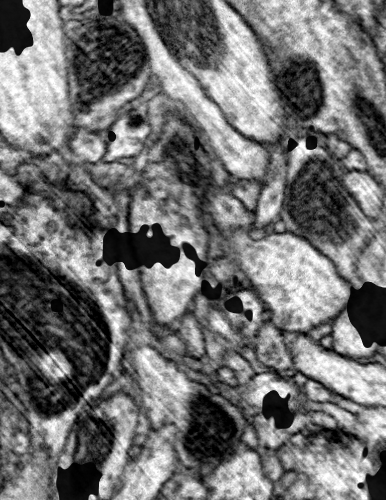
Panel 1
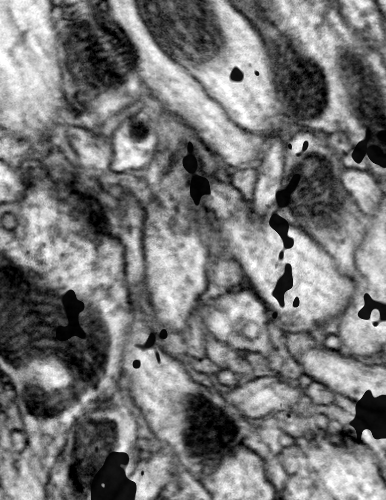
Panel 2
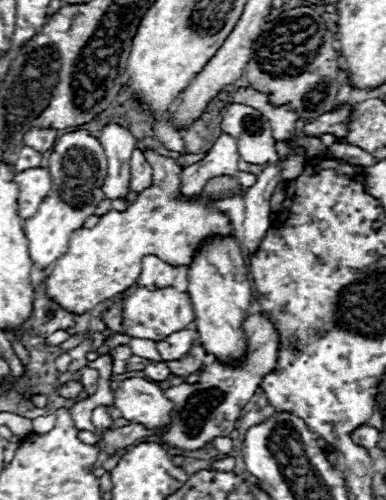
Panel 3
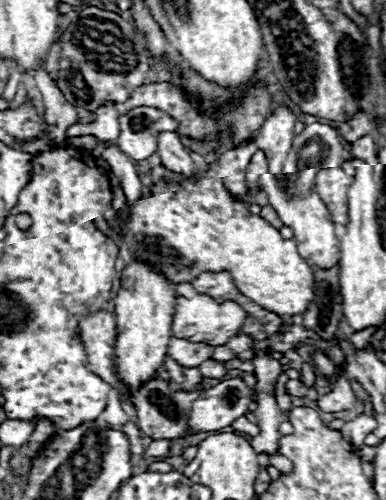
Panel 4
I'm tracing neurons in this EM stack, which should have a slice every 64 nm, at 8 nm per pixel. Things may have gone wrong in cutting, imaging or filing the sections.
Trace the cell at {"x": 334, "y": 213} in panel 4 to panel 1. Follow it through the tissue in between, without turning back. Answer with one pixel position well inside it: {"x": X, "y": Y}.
{"x": 366, "y": 191}

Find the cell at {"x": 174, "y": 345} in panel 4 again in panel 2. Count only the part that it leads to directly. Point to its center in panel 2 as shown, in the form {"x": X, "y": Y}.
{"x": 230, "y": 360}

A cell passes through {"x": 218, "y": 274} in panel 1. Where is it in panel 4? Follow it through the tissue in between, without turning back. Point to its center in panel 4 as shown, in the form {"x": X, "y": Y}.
{"x": 217, "y": 285}

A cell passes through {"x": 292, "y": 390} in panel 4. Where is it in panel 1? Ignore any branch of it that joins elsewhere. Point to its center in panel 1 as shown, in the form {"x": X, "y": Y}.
{"x": 313, "y": 392}

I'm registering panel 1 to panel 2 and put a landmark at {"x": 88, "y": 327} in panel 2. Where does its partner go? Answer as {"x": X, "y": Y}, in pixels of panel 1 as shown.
{"x": 89, "y": 319}

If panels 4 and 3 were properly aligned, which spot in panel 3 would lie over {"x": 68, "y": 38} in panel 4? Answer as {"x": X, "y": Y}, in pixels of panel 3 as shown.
{"x": 332, "y": 40}

